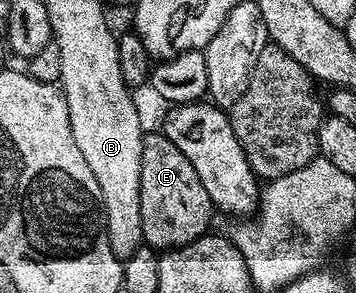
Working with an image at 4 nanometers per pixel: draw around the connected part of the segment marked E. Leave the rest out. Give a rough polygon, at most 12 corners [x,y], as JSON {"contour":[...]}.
{"contour":[[148,132],[141,231],[156,251],[204,236],[213,206],[181,147]]}

